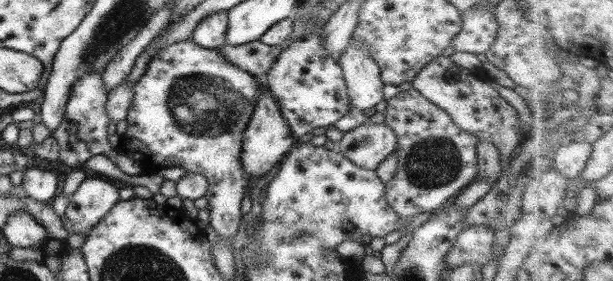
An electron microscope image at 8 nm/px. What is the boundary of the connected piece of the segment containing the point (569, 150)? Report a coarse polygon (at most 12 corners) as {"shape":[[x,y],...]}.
{"shape":[[565,143],[552,163],[573,181],[585,171],[594,144]]}

